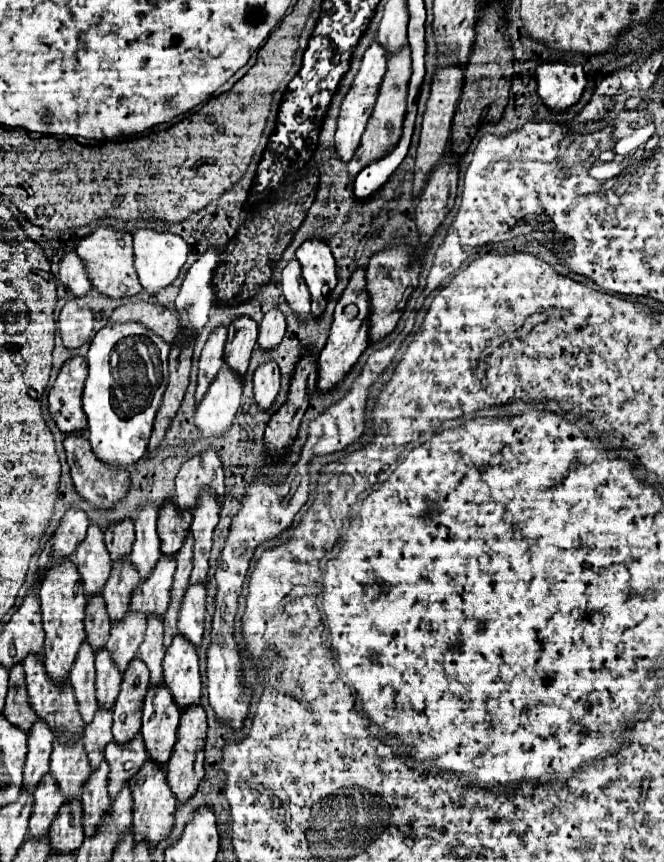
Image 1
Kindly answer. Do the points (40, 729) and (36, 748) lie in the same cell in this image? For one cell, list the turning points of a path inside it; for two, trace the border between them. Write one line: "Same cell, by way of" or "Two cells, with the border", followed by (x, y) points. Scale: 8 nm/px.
Same cell, by way of (39, 739)

